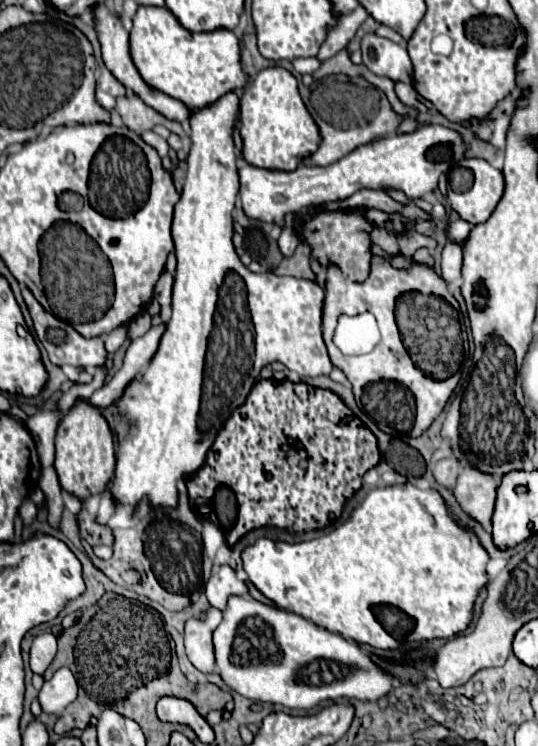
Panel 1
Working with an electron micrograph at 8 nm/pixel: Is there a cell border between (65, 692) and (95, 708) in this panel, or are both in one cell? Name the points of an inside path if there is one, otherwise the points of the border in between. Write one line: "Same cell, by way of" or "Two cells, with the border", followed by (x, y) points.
Two cells, with the border (59, 715), (63, 715), (66, 708), (76, 700), (79, 687)

